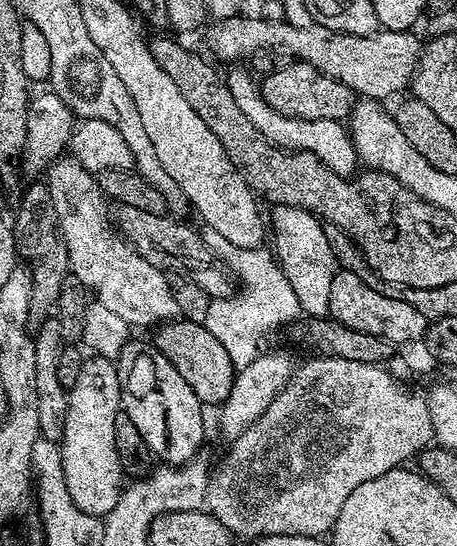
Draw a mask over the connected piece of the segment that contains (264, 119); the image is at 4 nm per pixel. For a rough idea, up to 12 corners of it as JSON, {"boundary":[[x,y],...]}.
{"boundary":[[228,72],[237,105],[271,145],[314,154],[339,175],[359,160],[336,119],[271,109],[258,80]]}

